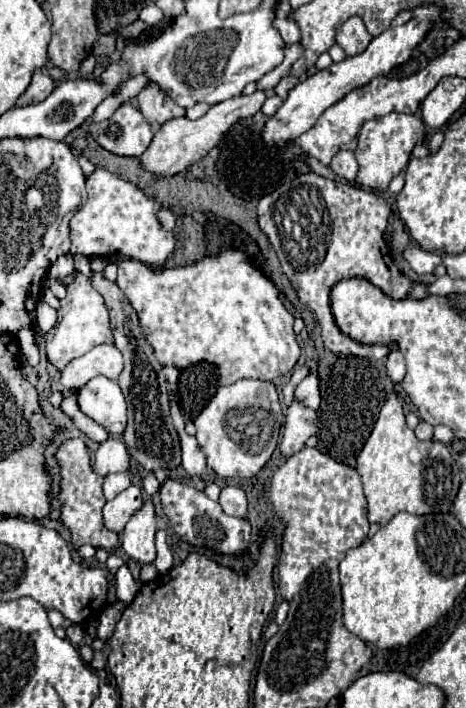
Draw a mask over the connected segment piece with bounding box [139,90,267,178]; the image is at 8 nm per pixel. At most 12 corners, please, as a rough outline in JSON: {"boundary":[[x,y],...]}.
{"boundary":[[267,94],[236,96],[197,120],[161,124],[141,168],[155,178],[201,160]]}

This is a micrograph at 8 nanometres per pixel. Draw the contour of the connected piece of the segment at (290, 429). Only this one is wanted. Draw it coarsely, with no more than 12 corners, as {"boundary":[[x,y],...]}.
{"boundary":[[293,398],[281,454],[293,456],[317,432],[317,412]]}

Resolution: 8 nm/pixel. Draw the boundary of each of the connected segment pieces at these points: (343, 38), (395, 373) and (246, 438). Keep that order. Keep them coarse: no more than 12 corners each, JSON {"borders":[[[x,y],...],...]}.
{"borders":[[[351,16],[337,30],[347,56],[361,54],[371,42],[363,20]],[[399,350],[387,356],[387,374],[399,384],[405,376],[405,358]],[[273,382],[221,386],[195,418],[207,466],[253,478],[281,430]]]}

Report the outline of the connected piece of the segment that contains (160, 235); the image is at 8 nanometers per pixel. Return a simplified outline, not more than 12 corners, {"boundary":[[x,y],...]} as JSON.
{"boundary":[[107,170],[87,178],[71,254],[155,268],[175,248],[155,200]]}

